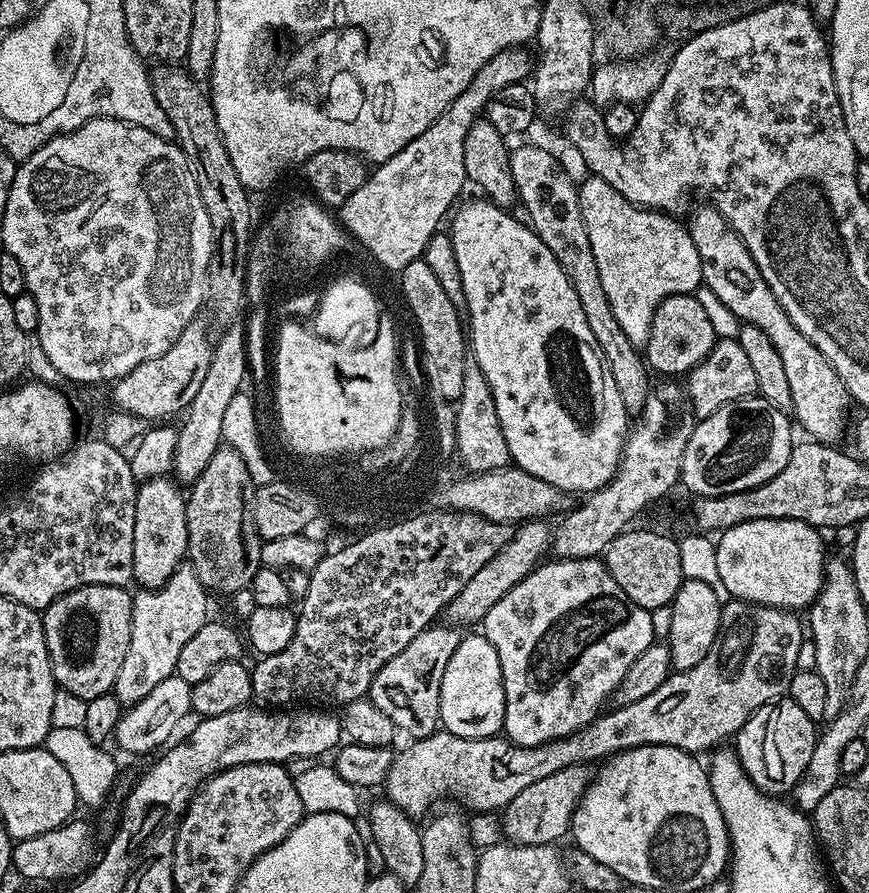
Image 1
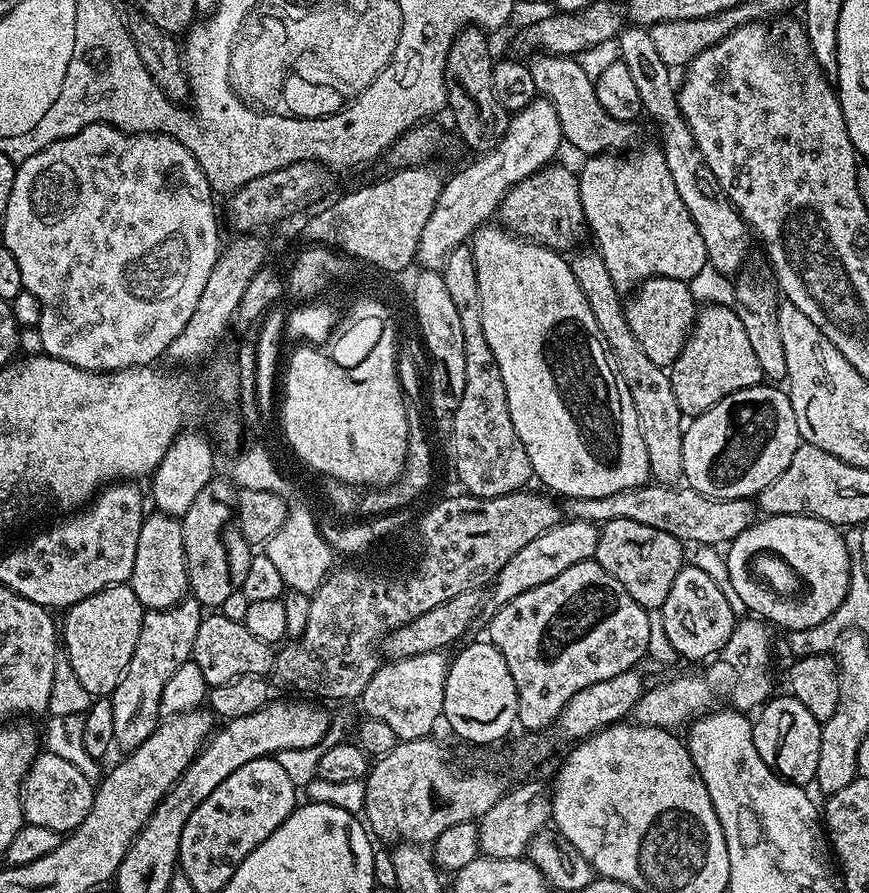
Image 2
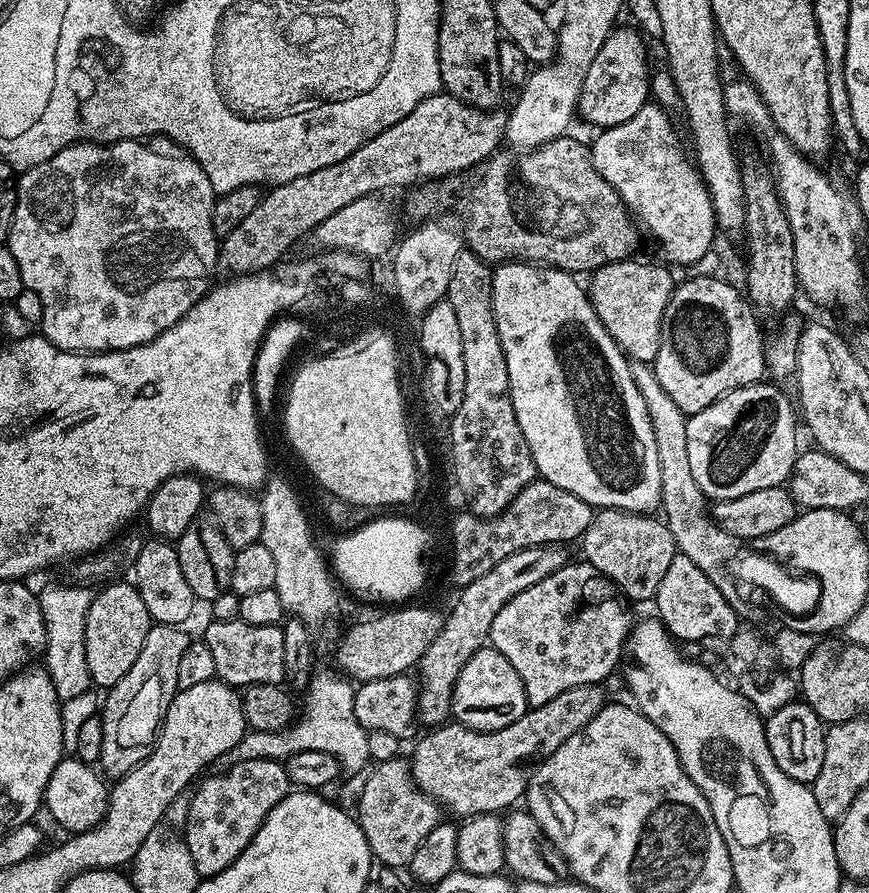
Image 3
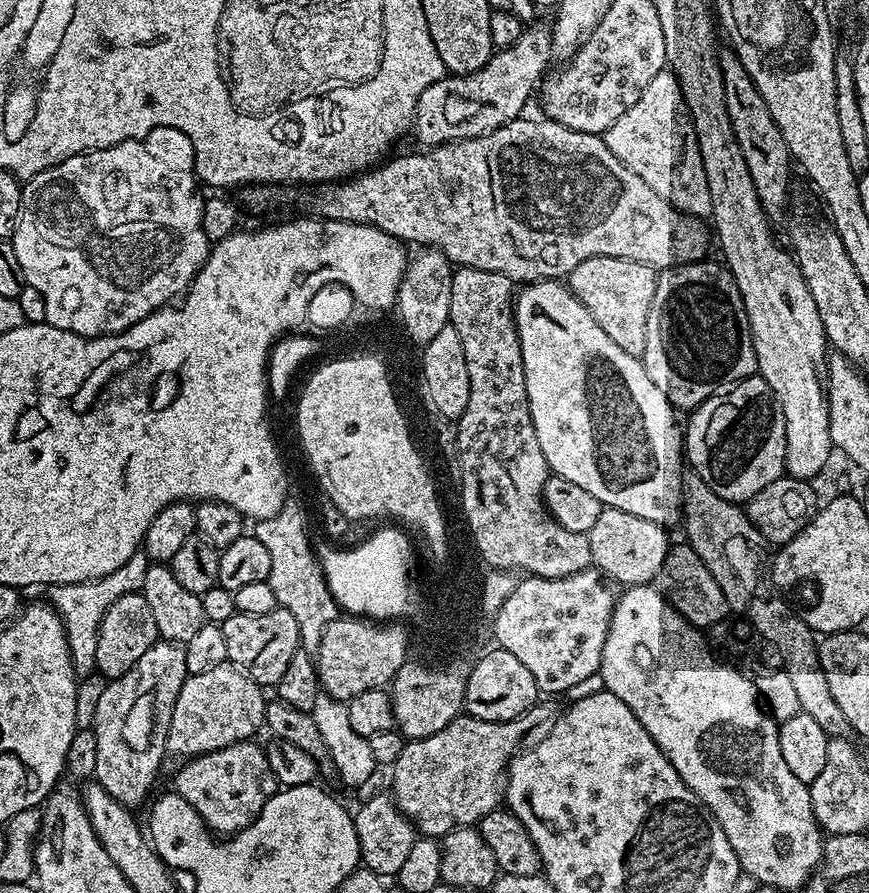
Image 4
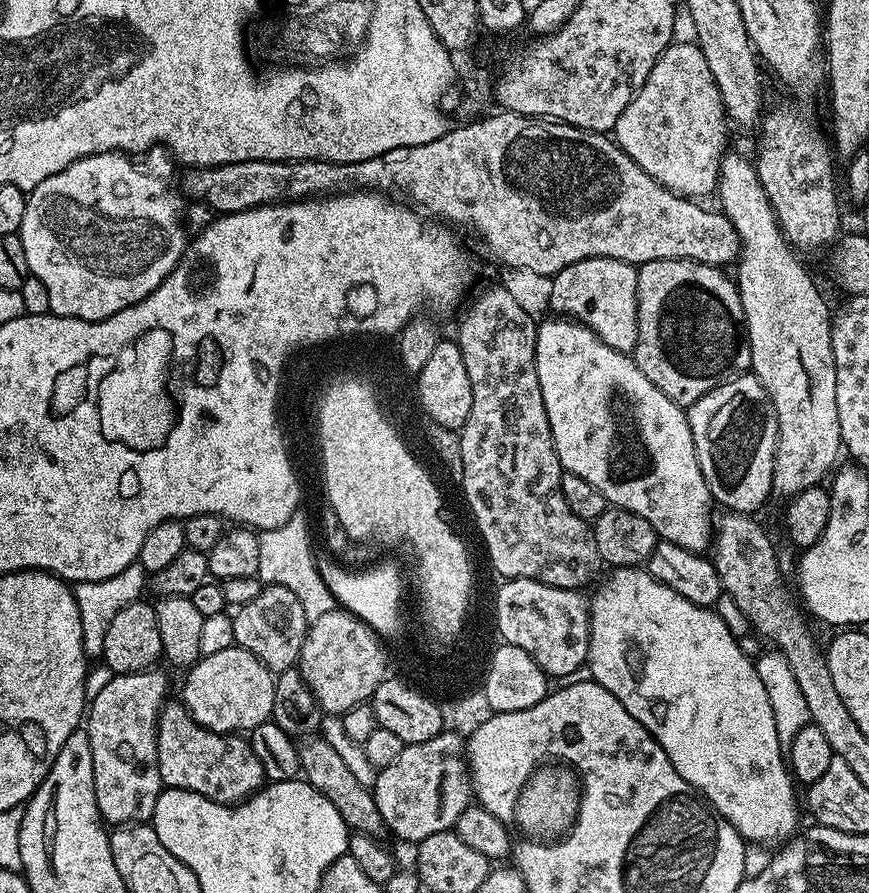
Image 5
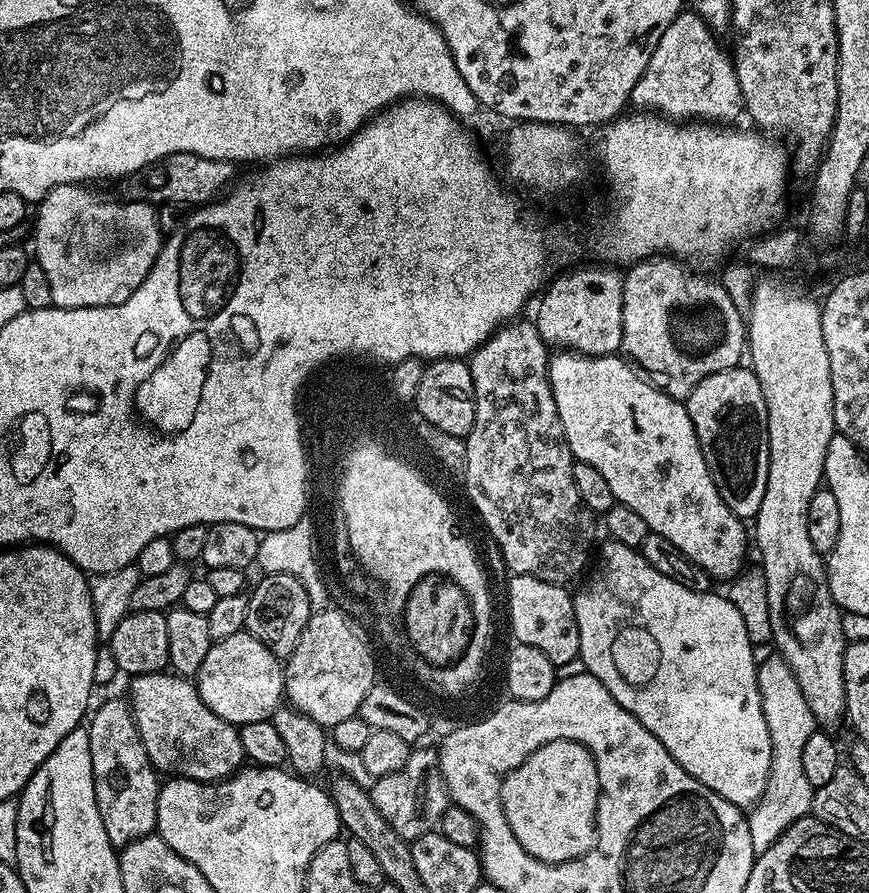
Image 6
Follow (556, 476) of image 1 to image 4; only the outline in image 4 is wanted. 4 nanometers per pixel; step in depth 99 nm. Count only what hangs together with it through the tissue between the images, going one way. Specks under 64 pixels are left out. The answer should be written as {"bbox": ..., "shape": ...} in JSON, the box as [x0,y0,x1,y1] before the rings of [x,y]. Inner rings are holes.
{"bbox":[514,280,686,526],"shape":[[[538,280],[528,282],[524,288],[515,293],[514,303],[516,305],[516,329],[518,330],[518,342],[522,350],[522,366],[526,380],[526,398],[528,399],[528,409],[530,418],[534,426],[534,434],[538,438],[538,446],[548,463],[548,470],[551,475],[567,478],[570,482],[575,482],[577,486],[583,486],[587,492],[594,494],[598,502],[602,502],[609,508],[626,510],[629,514],[636,514],[639,518],[649,519],[650,522],[663,526],[671,526],[682,516],[682,505],[684,503],[684,477],[686,475],[686,449],[684,446],[684,436],[682,435],[682,424],[676,421],[677,409],[672,407],[671,402],[650,382],[650,374],[646,374],[644,361],[641,357],[626,354],[615,342],[610,339],[610,334],[590,318],[590,310],[578,302],[578,298],[568,289],[567,283],[560,280]]]}

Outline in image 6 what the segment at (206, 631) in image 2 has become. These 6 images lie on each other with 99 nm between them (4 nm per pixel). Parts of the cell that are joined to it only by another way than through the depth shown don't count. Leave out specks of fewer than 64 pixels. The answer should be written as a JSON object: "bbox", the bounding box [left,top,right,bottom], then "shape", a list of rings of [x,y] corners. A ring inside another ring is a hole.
{"bbox":[244,573,313,658],"shape":[[[270,573],[260,578],[256,589],[247,593],[248,609],[245,612],[244,628],[251,636],[258,638],[266,650],[287,658],[294,646],[298,646],[298,638],[313,614],[310,598],[303,583],[291,574]]]}

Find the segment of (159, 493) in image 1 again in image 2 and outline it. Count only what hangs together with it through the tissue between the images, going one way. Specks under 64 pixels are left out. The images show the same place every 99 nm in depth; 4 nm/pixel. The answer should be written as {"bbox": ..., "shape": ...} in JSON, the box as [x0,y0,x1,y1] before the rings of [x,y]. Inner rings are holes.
{"bbox":[130,515,189,610],"shape":[[[145,515],[138,534],[138,550],[130,581],[138,602],[145,610],[173,608],[189,595],[186,574],[186,550],[182,542],[182,526],[175,516]]]}

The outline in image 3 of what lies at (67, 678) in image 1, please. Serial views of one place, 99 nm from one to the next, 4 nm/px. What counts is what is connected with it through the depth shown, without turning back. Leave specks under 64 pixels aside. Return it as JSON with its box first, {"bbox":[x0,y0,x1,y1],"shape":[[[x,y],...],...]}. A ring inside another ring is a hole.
{"bbox":[85,582,154,690],"shape":[[[108,582],[104,588],[93,595],[89,613],[86,614],[85,650],[86,663],[93,685],[97,689],[107,690],[122,678],[126,678],[126,670],[134,666],[138,654],[142,654],[142,646],[146,646],[146,634],[150,634],[154,623],[150,610],[146,610],[146,602],[142,602],[142,594],[138,594],[135,583],[112,584]]]}

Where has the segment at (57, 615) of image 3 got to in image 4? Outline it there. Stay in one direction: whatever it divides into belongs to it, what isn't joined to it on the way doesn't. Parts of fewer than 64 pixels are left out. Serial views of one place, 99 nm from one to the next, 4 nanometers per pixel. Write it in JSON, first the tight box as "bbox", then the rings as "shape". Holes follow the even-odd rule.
{"bbox":[49,551,150,679],"shape":[[[144,551],[135,552],[127,562],[120,564],[118,570],[102,579],[86,583],[55,584],[50,589],[49,603],[62,617],[67,644],[71,651],[72,668],[79,679],[84,679],[96,672],[97,632],[106,611],[122,597],[123,594],[141,591],[150,567],[148,555]]]}

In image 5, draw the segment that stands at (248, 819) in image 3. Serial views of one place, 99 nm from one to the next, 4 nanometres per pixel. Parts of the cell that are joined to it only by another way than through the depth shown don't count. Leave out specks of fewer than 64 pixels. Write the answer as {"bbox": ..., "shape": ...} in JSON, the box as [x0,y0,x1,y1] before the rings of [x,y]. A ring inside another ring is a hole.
{"bbox":[156,703,266,804],"shape":[[[165,703],[156,724],[158,774],[164,788],[202,794],[219,804],[239,804],[266,783],[262,762],[243,735],[212,732],[190,715],[183,703]]]}

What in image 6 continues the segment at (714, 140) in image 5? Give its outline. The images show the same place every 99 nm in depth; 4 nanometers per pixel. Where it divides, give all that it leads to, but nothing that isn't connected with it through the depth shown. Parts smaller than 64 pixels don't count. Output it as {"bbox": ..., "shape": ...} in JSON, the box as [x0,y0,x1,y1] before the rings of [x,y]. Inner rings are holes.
{"bbox":[631,10,744,126],"shape":[[[691,10],[681,11],[679,16],[666,26],[666,34],[658,38],[658,46],[654,54],[650,54],[650,62],[638,78],[638,86],[634,86],[631,103],[637,104],[637,109],[647,110],[652,114],[659,114],[665,118],[671,118],[676,122],[715,122],[720,126],[728,126],[742,116],[744,112],[744,99],[738,86],[736,77],[736,65],[732,63],[729,53],[720,49],[708,23],[702,17]]]}

